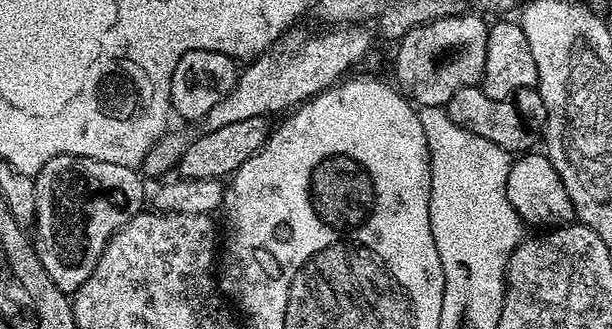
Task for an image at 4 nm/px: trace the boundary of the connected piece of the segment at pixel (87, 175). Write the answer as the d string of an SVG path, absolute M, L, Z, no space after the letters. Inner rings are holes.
M64 154L47 160L47 164L43 164L41 171L33 178L33 183L35 184L35 220L31 227L33 247L43 264L43 268L47 268L47 276L51 276L51 280L55 280L55 284L61 290L76 292L85 283L87 276L91 276L95 264L99 264L99 256L103 256L103 248L109 243L114 232L119 228L123 228L123 224L127 224L135 215L142 213L144 206L141 205L147 202L147 194L145 198L145 186L141 183L142 175L140 173L137 175L137 173L138 171L132 166L107 164L107 160L91 160L87 156Z

